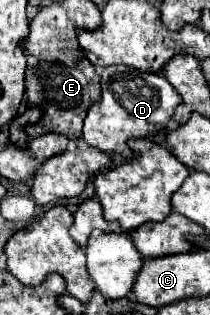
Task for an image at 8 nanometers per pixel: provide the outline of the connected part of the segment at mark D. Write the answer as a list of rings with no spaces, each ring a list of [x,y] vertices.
[[[125,65],[105,67],[101,71],[101,101],[93,103],[87,111],[83,139],[89,147],[95,147],[109,155],[117,153],[129,159],[133,157],[133,151],[125,141],[131,137],[149,137],[165,129],[179,103],[181,95],[169,85],[163,75],[133,71],[133,67]]]

